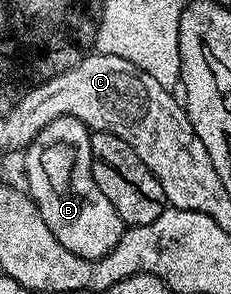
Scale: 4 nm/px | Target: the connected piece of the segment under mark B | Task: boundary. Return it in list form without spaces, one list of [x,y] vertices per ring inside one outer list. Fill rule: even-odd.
[[[62,116],[36,134],[21,159],[27,175],[26,191],[38,206],[41,218],[45,218],[45,226],[53,230],[53,238],[77,258],[99,260],[121,242],[125,225],[93,178],[92,135],[91,129],[77,118]]]

